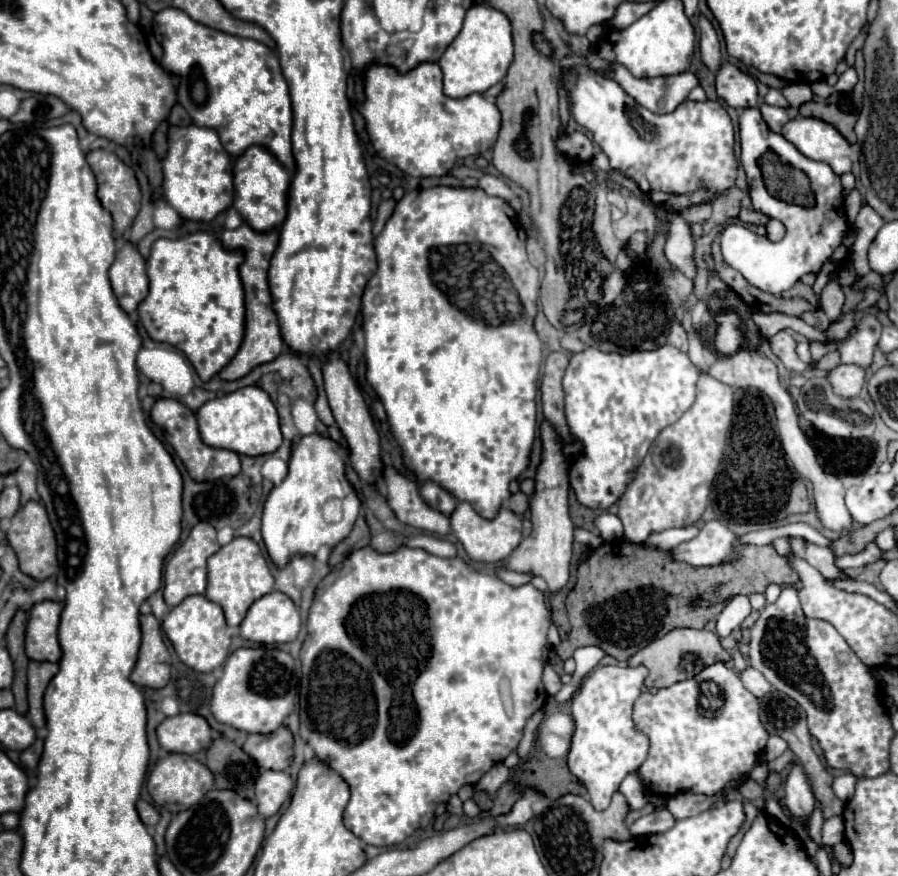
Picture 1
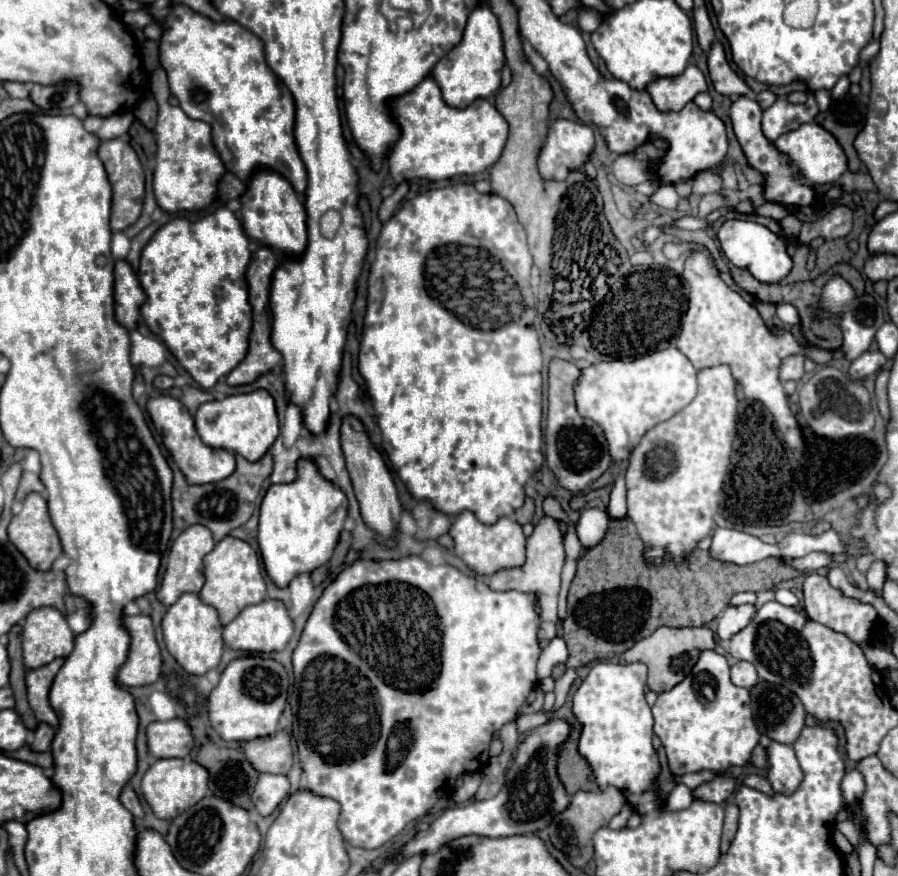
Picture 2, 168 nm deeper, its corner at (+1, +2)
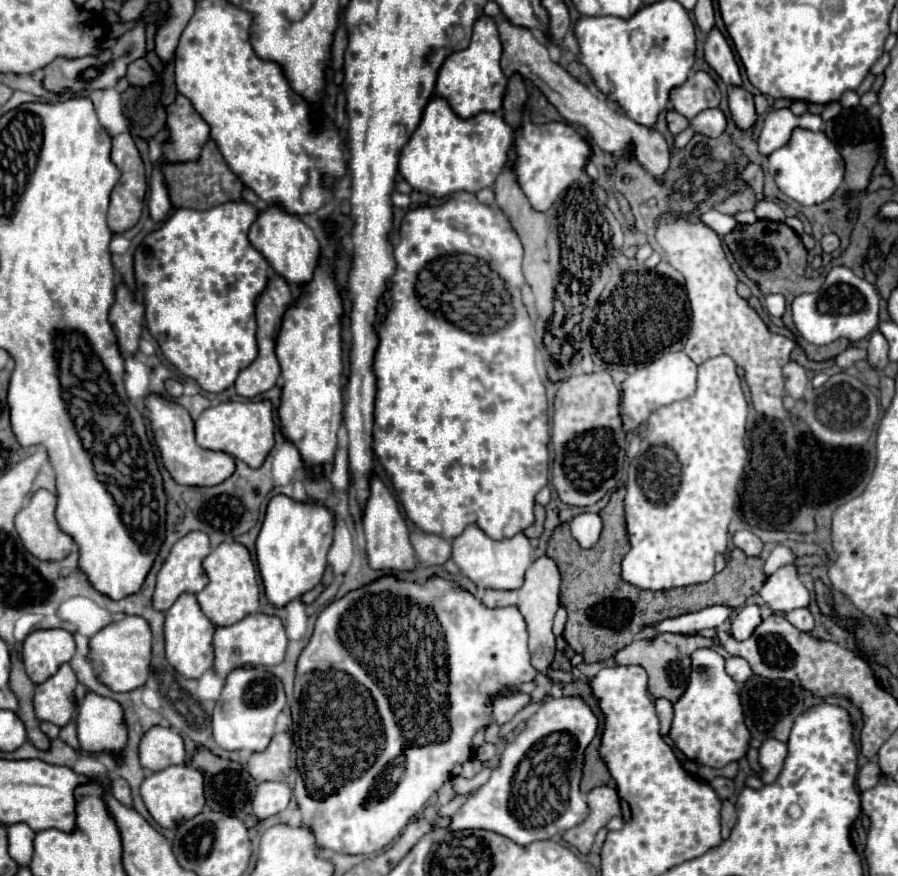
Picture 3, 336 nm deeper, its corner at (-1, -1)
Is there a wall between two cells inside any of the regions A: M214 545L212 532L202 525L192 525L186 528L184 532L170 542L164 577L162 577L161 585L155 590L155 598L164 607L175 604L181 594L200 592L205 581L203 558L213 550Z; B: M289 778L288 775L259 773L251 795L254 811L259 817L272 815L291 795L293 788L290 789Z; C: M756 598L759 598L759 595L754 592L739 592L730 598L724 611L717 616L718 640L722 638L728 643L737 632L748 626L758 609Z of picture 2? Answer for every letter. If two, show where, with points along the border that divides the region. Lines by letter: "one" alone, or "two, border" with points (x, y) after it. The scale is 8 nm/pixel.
A: one
B: one
C: two, border (728, 605), (739, 605), (741, 603), (755, 605)

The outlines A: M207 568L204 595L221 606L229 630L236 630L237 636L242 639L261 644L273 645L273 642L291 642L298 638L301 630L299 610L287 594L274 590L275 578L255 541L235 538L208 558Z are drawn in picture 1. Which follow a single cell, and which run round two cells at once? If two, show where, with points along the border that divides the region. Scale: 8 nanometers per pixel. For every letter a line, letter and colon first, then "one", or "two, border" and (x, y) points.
A: two, border (274, 590), (261, 595), (248, 608), (236, 630)

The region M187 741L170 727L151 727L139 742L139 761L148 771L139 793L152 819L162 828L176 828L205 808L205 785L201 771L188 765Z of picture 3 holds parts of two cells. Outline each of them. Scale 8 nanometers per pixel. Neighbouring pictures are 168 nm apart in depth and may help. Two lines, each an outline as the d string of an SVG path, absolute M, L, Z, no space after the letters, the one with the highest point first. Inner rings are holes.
M151 727L139 742L139 761L148 773L188 763L187 741L170 727Z
M172 765L162 771L151 772L142 783L139 793L152 819L162 828L176 828L205 808L205 785L201 771L188 765Z

